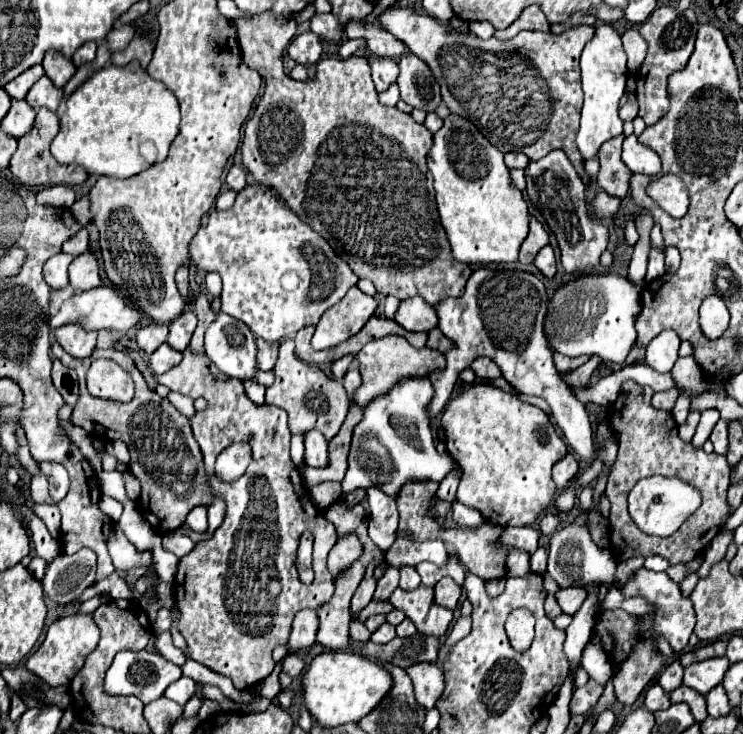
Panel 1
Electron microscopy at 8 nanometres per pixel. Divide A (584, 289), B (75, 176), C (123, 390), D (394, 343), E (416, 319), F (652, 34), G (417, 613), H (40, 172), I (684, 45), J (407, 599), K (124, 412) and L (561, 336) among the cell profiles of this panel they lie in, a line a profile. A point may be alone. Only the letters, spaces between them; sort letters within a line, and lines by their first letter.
A L
B H
C
D
E
F I
G J
K

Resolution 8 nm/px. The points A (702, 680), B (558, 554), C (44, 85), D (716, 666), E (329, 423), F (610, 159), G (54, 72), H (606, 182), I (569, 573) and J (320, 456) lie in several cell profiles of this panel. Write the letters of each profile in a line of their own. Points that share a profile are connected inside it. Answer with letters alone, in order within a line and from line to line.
A D
B I
C
E
F H
G
J

